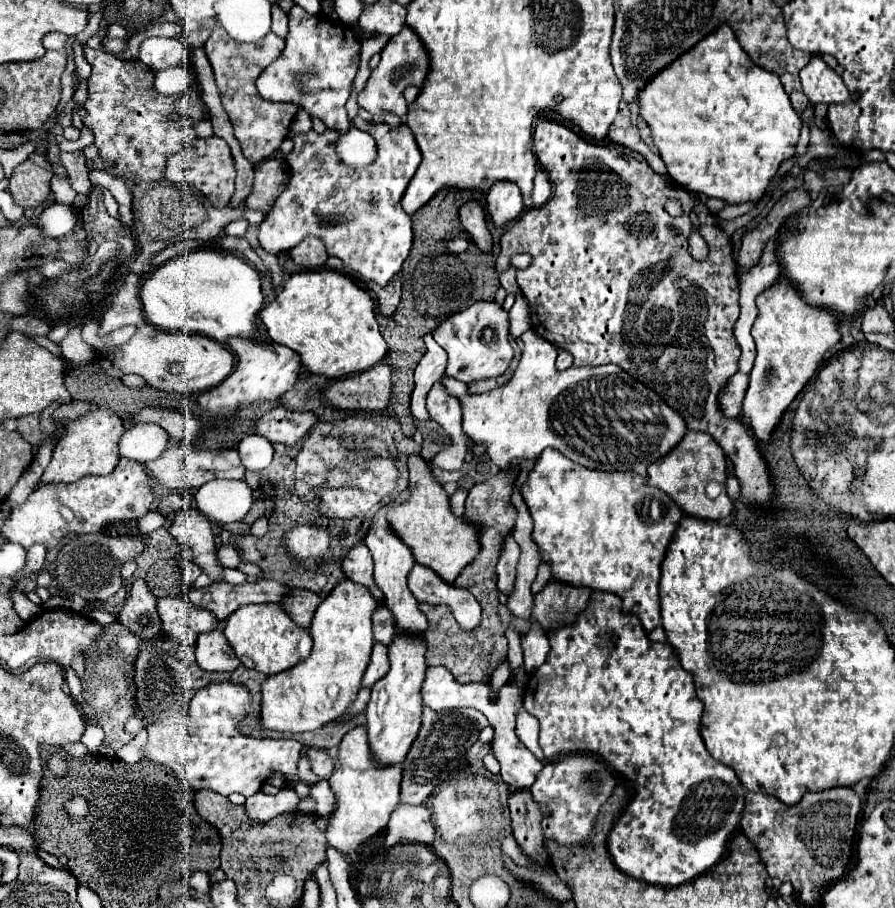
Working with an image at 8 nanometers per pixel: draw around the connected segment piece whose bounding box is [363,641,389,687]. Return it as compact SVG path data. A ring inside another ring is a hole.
M375 643L373 645L373 653L371 653L371 663L365 671L363 677L363 685L371 687L379 677L383 677L389 671L389 657L387 657L387 647L383 643Z

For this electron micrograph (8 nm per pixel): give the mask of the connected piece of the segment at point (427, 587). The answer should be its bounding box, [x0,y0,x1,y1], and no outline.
[409,563,481,631]

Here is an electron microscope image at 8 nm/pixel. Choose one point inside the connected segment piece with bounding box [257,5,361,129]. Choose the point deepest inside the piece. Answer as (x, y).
(319, 53)

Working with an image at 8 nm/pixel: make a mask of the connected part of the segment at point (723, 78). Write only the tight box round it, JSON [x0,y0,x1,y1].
[637,25,801,203]

